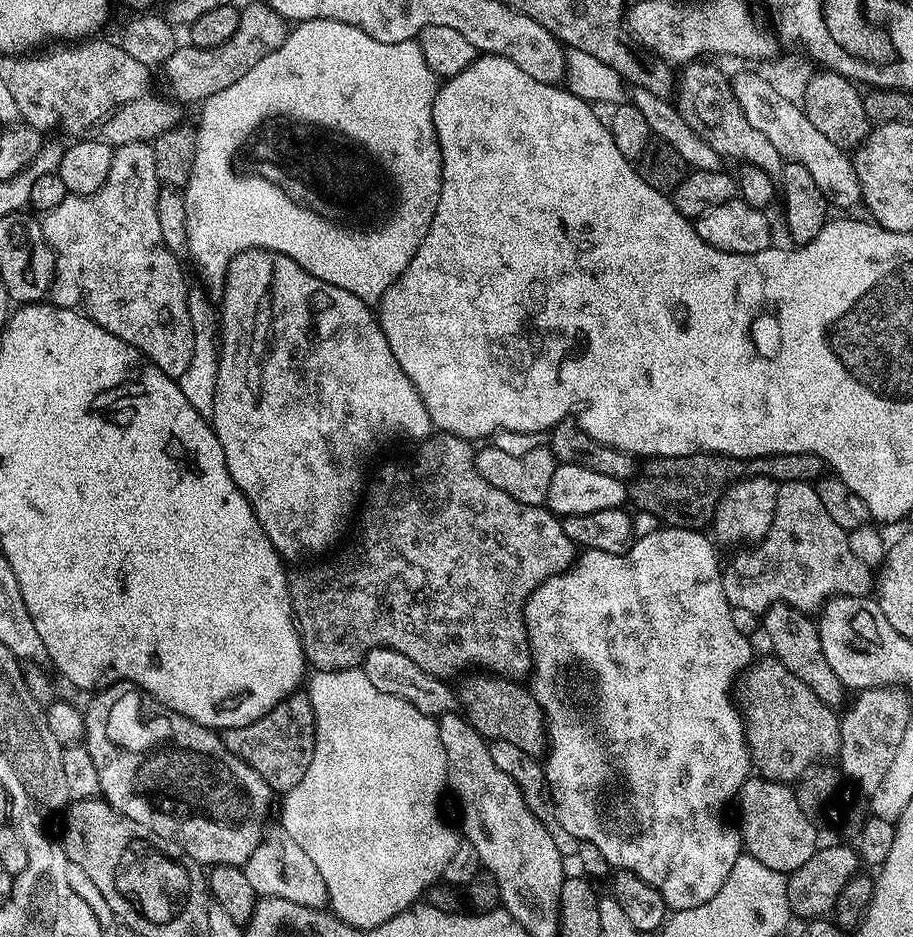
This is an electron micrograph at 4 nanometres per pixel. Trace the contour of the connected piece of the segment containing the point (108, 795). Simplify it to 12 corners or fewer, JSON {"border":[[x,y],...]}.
{"border":[[136,684],[84,712],[100,796],[243,866],[274,793]]}

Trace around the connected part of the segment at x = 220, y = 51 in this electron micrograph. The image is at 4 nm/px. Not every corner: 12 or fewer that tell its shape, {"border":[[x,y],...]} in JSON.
{"border":[[268,3],[240,13],[230,42],[177,47],[162,65],[180,102],[206,101],[282,46]]}

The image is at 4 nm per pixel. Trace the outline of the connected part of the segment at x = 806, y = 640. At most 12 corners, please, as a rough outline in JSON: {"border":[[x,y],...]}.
{"border":[[774,602],[762,613],[771,655],[822,702],[846,689],[822,654],[809,613]]}

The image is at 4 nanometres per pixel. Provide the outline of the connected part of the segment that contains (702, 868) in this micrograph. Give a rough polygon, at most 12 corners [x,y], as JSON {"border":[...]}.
{"border":[[717,545],[523,610],[546,796],[677,912],[742,854],[753,663]]}

